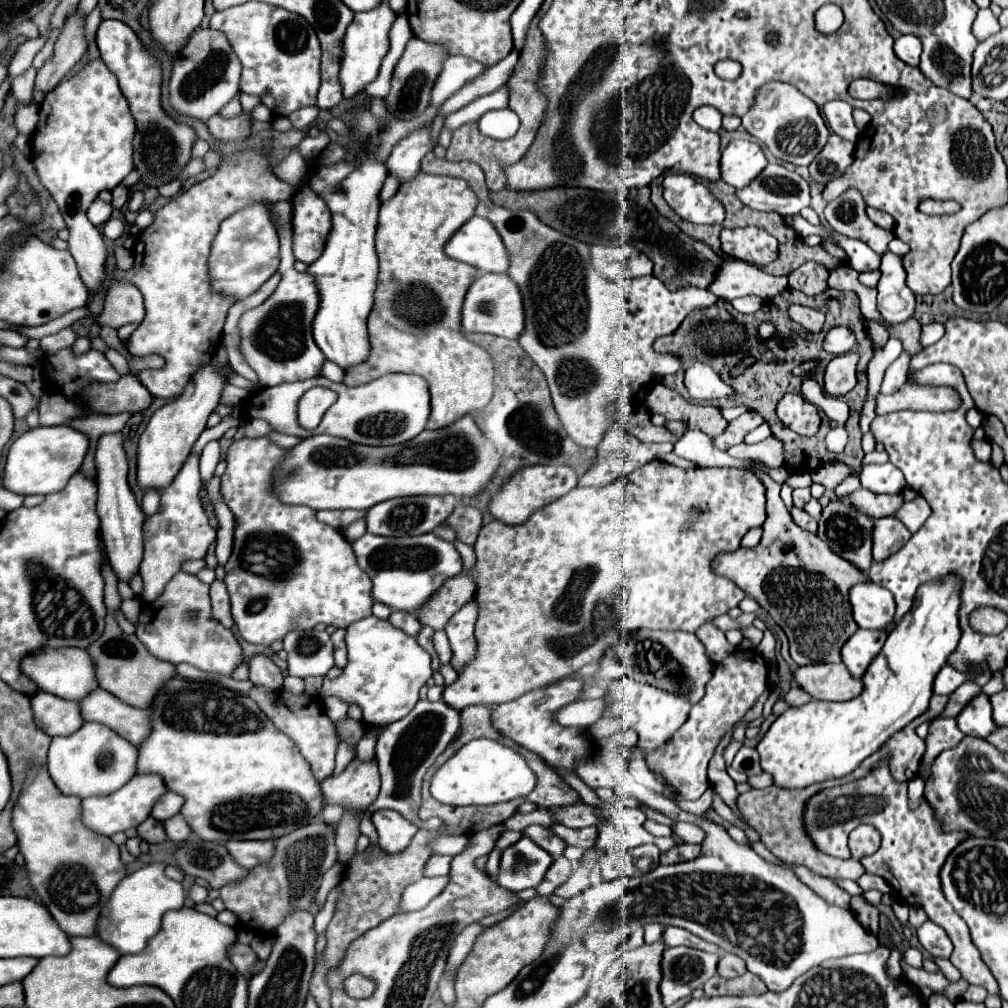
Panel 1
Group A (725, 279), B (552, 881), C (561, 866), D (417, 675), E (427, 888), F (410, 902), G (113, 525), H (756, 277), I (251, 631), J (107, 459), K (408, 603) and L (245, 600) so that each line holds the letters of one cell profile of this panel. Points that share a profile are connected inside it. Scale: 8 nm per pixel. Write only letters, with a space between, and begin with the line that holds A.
A H
B C
D
E F
G J
I L
K

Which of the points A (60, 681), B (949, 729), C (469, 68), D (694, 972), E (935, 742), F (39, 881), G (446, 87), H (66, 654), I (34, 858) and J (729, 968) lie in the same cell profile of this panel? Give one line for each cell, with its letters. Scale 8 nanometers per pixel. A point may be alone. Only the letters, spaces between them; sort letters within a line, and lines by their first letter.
A H
B E
C G
D
F I
J

